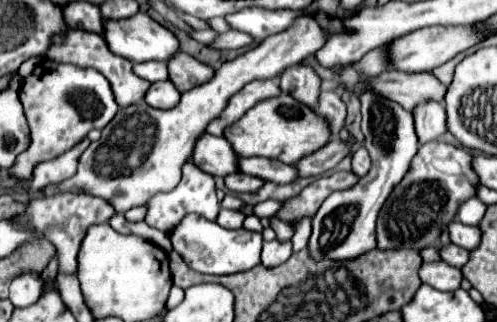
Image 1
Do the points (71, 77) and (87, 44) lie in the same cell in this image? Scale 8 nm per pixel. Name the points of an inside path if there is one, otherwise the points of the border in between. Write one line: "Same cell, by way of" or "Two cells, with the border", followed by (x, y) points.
Two cells, with the border (48, 59), (55, 62), (73, 64), (73, 66), (79, 68), (95, 69), (107, 78), (111, 87)

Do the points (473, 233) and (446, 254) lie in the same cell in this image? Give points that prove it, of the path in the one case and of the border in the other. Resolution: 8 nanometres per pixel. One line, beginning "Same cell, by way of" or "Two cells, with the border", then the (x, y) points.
Two cells, with the border (451, 243), (456, 244), (457, 246), (461, 246), (461, 248), (465, 248), (465, 250), (469, 250), (470, 253)

